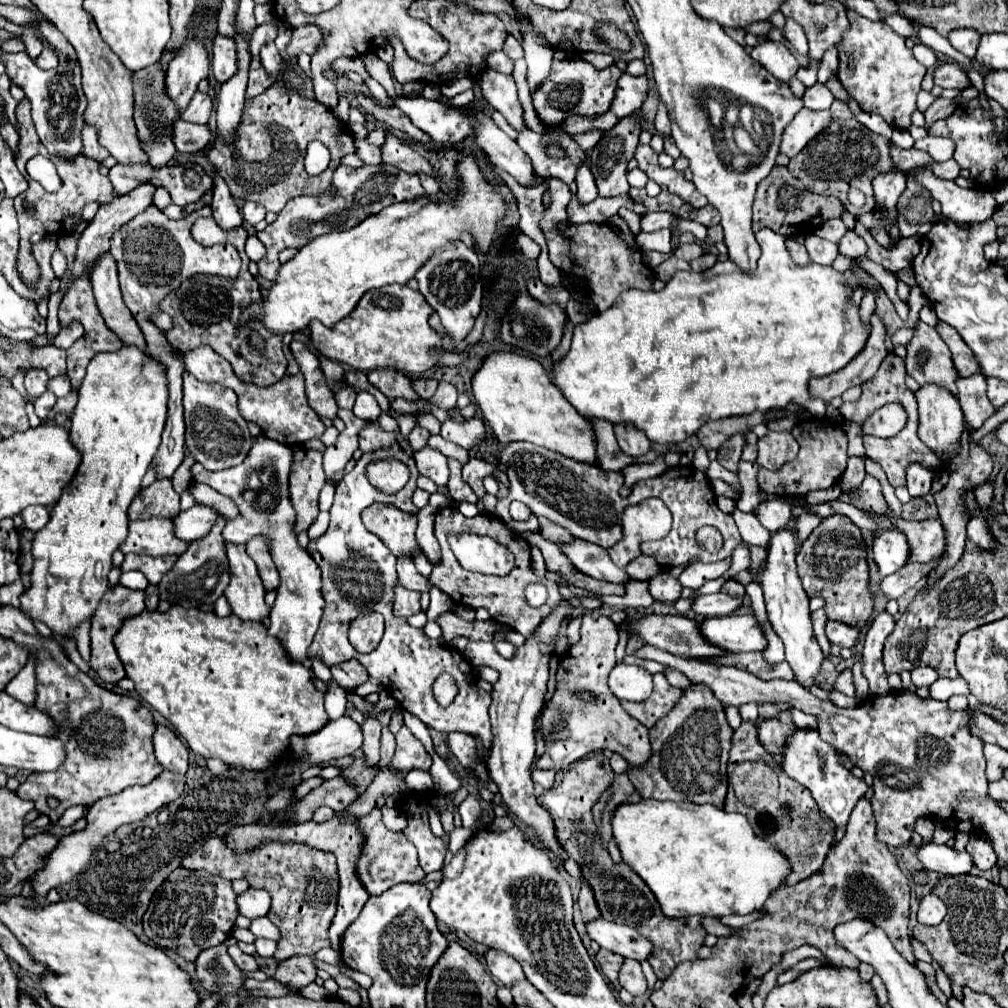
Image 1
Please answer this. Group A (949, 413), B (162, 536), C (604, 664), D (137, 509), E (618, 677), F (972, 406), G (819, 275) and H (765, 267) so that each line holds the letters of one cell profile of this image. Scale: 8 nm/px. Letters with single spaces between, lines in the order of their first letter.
A
B
C
D
E
F
G H

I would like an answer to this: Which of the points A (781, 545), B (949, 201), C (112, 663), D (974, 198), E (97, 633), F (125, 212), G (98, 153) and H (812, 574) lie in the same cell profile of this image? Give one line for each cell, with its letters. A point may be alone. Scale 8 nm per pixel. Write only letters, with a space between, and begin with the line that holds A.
A
B D
C E
F
G
H

